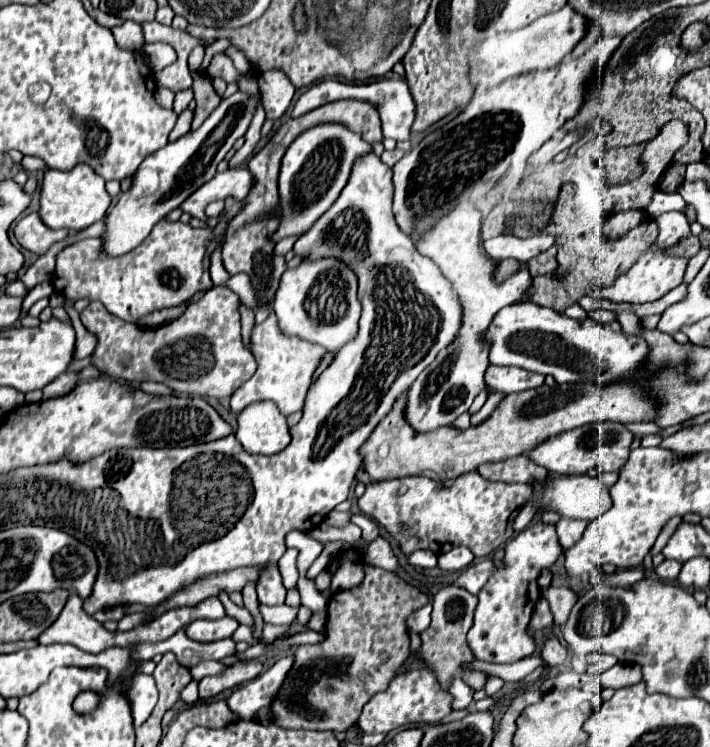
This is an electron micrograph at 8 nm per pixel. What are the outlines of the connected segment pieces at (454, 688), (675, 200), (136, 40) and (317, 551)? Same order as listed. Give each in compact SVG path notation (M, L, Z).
M455 679L455 681L451 683L449 693L453 695L451 709L453 709L453 711L461 711L461 709L467 709L467 707L469 707L469 703L473 701L473 693L475 693L475 691L469 691L469 685L463 683L461 679Z
M657 191L653 195L653 201L645 207L647 213L663 213L663 211L673 211L673 209L683 209L683 197L679 193L661 193Z
M125 21L123 25L115 27L113 29L113 37L115 37L117 45L121 49L127 49L127 51L141 51L141 47L145 43L141 25L133 23L133 21Z
M291 531L287 535L287 547L295 547L299 551L299 559L297 559L297 567L299 567L299 575L305 577L305 571L309 569L309 565L321 555L323 551L323 543L307 537L305 533L297 533Z

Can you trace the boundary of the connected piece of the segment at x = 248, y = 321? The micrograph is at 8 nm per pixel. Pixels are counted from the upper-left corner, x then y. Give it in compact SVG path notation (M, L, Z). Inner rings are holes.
M241 303L239 311L241 311L241 325L243 325L243 343L249 347L249 337L253 331L253 309Z

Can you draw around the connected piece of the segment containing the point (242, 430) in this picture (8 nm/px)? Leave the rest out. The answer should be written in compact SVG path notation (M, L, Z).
M255 403L245 409L237 421L239 429L235 437L243 449L253 455L275 455L291 441L287 419L281 417L275 403Z

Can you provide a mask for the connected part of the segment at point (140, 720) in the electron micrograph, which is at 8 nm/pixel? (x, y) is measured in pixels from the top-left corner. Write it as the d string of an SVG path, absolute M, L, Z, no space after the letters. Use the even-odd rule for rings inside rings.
M135 671L133 679L129 683L129 689L127 689L127 697L131 701L135 725L139 727L139 725L145 723L157 703L155 679L151 675L143 675L141 671Z

